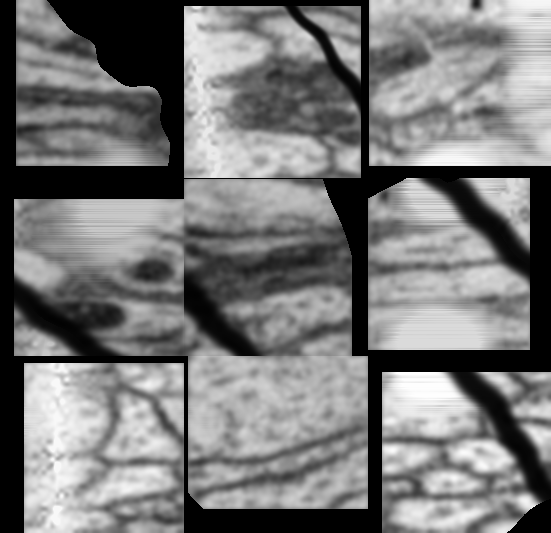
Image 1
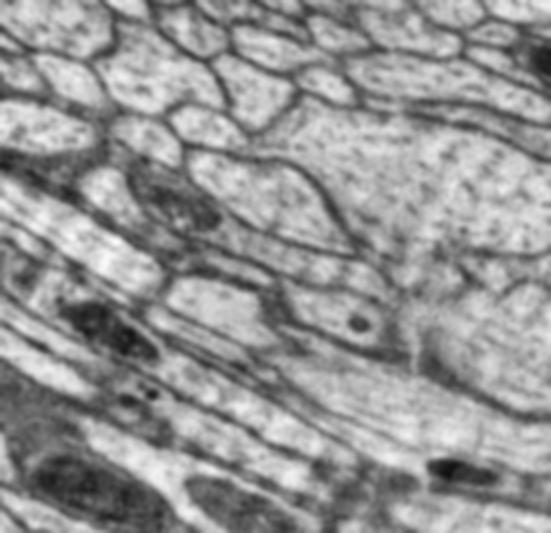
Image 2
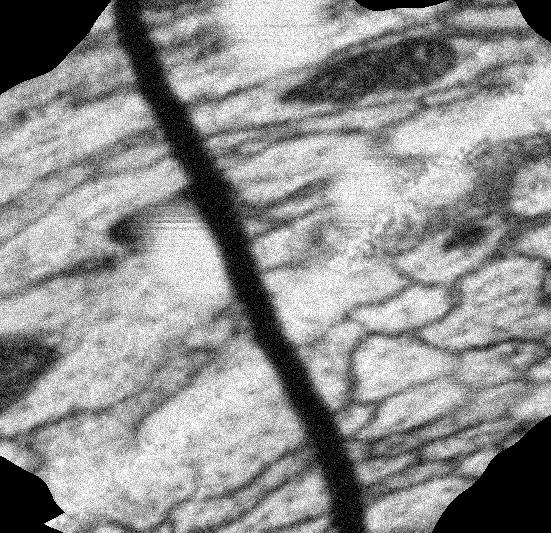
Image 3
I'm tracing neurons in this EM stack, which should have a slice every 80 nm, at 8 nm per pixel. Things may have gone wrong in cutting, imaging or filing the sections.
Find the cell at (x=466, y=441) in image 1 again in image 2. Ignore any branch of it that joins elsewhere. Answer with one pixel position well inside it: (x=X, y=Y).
(x=121, y=1)

